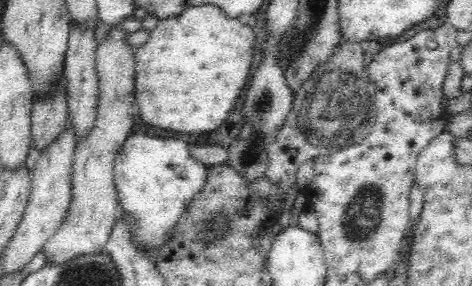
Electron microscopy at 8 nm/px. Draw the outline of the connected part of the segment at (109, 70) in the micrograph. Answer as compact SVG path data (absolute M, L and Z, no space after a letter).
M117 26L112 27L108 36L95 52L95 68L98 76L98 100L96 119L89 136L76 146L71 162L71 202L66 217L43 250L46 265L59 268L73 259L97 256L104 252L113 227L116 225L118 210L114 185L114 158L126 138L132 134L134 115L132 104L133 74L132 50L123 43L126 33Z

